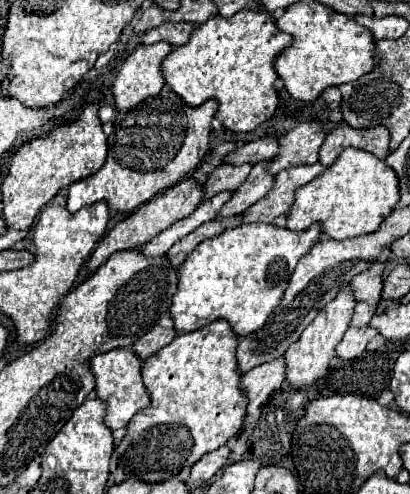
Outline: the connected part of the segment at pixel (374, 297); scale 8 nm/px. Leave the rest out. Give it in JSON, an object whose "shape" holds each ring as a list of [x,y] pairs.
{"shape":[[[376,265],[352,279],[352,293],[358,303],[368,303],[370,307],[376,307],[380,303],[380,291],[382,291],[382,271],[384,265]]]}

